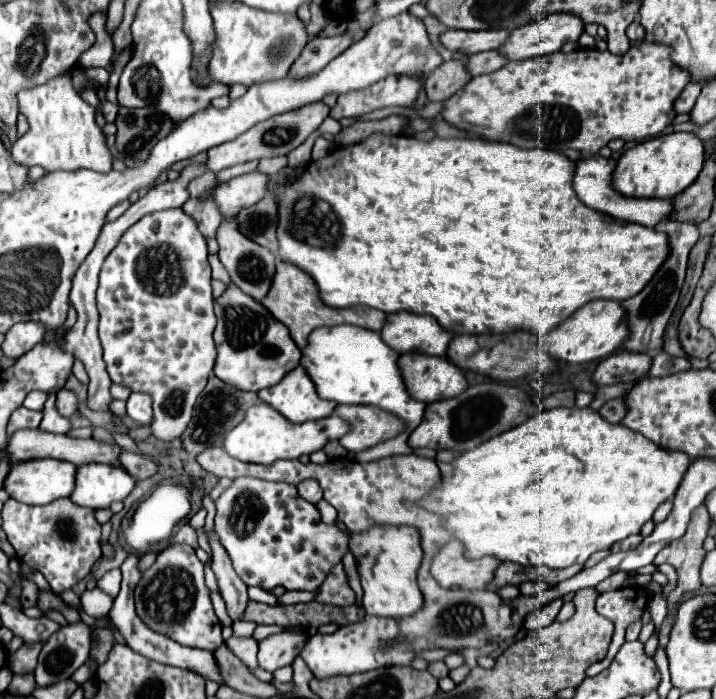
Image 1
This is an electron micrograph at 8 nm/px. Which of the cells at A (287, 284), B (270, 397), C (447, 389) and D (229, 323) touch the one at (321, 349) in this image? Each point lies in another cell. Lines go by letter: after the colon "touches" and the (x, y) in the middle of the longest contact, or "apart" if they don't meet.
A: touches (328, 326)
B: touches (315, 387)
C: touches (404, 384)
D: touches (300, 356)

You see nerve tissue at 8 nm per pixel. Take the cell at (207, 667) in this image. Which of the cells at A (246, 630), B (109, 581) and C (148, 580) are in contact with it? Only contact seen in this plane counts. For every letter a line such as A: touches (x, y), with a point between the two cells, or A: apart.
A: apart
B: touches (120, 583)
C: touches (157, 631)

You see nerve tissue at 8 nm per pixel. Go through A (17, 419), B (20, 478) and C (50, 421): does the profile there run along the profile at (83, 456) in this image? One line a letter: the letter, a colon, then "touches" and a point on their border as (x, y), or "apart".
A: touches (23, 428)
B: touches (46, 458)
C: touches (52, 432)

